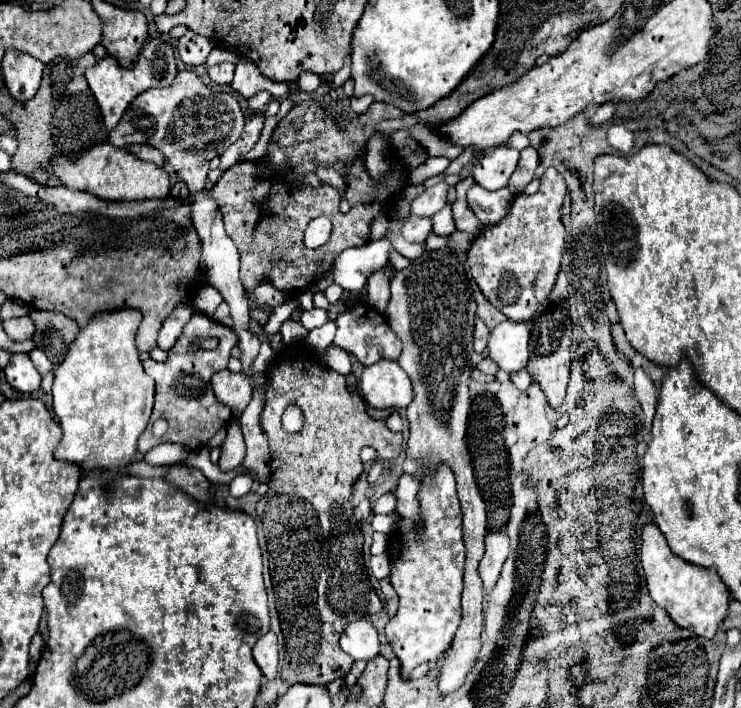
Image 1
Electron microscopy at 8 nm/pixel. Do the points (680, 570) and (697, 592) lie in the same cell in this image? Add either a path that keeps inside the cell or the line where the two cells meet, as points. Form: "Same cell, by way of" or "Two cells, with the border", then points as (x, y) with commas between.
Same cell, by way of (692, 591)

